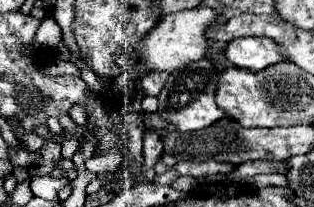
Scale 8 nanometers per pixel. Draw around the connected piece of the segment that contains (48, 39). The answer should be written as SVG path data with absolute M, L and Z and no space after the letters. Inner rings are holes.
M45 17L37 35L35 35L35 47L47 47L55 49L63 41L61 37L61 27L55 23L53 17Z

